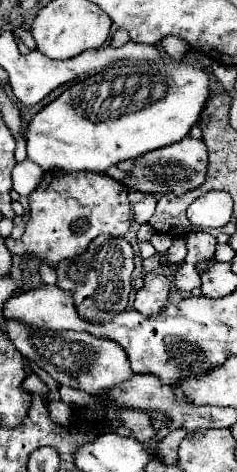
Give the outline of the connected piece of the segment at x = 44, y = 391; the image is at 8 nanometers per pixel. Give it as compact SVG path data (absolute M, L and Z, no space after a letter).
M36 374L27 375L23 388L29 392L43 395L43 397L47 397L49 394L49 388Z

